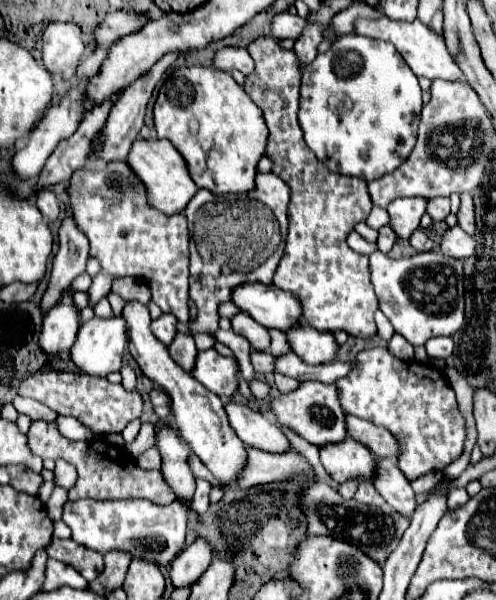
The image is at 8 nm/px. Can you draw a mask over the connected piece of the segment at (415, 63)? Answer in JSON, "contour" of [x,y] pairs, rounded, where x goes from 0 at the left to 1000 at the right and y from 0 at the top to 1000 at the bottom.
{"contour":[[[766,27],[758,33],[722,30],[722,33],[714,33],[714,53],[730,57],[730,60],[746,60],[746,63],[790,70],[798,77],[798,83],[806,87],[806,93],[815,97],[815,103],[831,113],[831,120],[839,127],[859,127],[867,133],[879,133],[879,130],[891,130],[891,133],[931,133],[931,127],[935,127],[931,117],[911,100],[911,93],[907,93],[907,87],[899,80],[895,63],[883,60],[883,57],[875,57],[847,33],[802,37],[802,33],[786,33],[778,27]]]}

